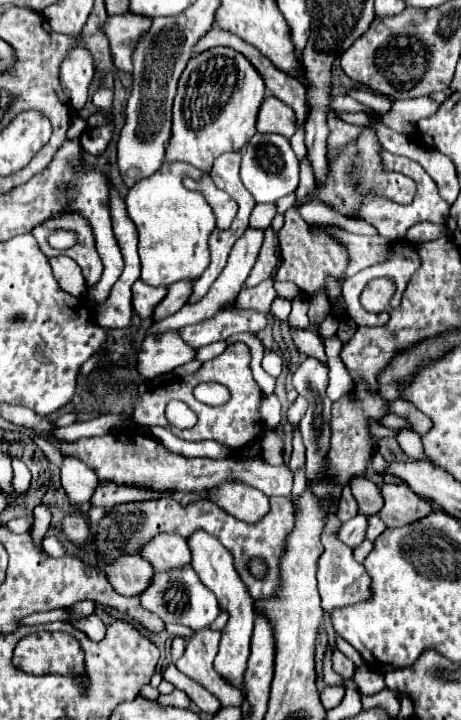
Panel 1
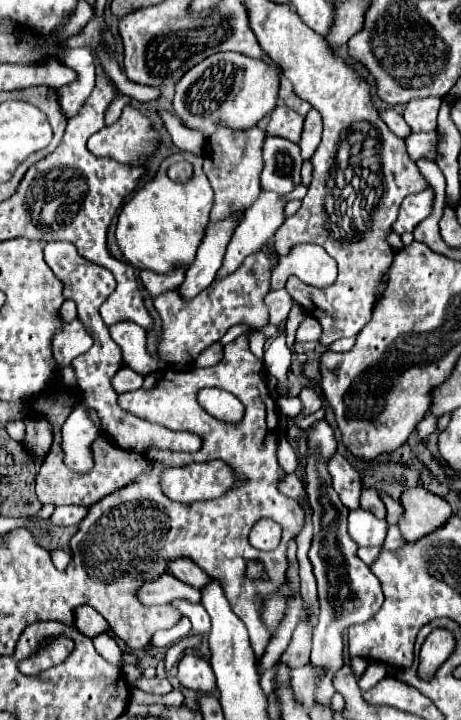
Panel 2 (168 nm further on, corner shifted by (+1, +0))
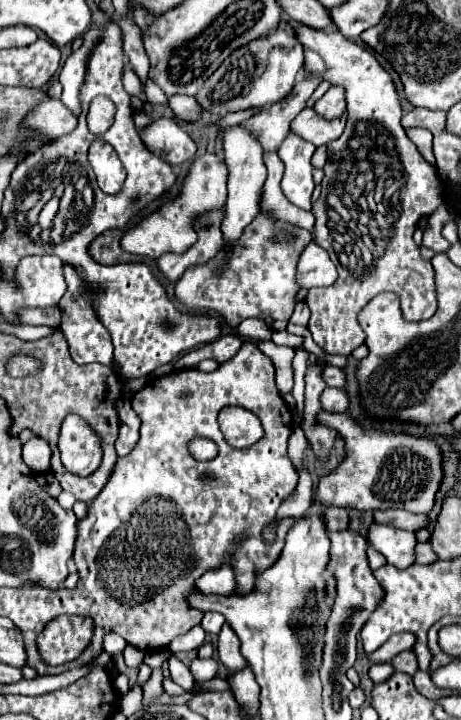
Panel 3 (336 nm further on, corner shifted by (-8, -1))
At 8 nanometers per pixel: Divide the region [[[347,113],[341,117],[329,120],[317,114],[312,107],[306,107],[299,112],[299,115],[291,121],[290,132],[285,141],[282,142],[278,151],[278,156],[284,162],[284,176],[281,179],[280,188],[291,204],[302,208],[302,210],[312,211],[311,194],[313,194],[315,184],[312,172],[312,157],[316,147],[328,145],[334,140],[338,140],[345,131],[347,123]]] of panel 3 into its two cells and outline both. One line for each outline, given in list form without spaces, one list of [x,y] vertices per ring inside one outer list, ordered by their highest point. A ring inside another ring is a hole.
[[[306,107],[291,121],[290,131],[313,146],[328,145],[341,137],[345,131],[347,119],[348,115],[344,113],[341,117],[329,120],[317,114],[312,107]]]
[[[290,131],[278,151],[285,166],[280,183],[285,199],[307,211],[312,211],[311,194],[315,184],[311,172],[315,150],[316,146]]]

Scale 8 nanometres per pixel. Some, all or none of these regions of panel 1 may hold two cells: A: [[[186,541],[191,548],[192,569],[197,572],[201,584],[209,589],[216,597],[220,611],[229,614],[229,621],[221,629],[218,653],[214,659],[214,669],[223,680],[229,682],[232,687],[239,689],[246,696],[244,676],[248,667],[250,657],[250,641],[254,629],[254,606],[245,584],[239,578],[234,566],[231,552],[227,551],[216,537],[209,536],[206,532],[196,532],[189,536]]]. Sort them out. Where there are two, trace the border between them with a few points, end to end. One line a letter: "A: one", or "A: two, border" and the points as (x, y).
A: one

